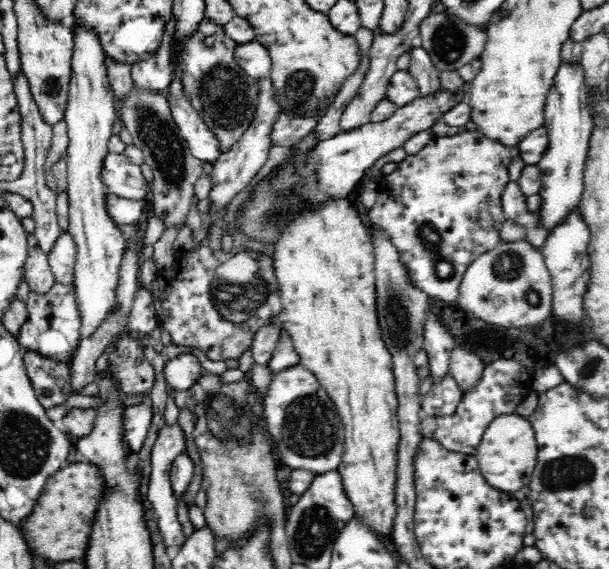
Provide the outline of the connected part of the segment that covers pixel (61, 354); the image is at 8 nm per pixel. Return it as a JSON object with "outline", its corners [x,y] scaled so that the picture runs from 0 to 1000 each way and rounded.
{"outline":[[[90,497],[77,517],[49,515],[46,520],[44,564],[33,576],[28,592],[36,613],[115,641],[123,615],[136,598],[131,587],[133,561],[123,529],[122,503]]]}

